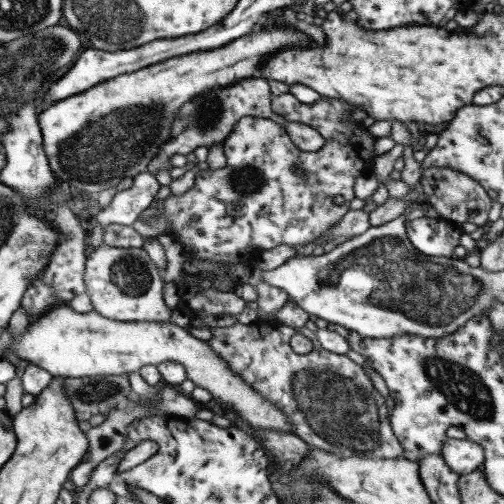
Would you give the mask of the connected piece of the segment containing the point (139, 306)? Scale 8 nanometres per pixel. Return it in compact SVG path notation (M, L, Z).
M103 243L97 250L89 249L84 284L93 310L106 318L122 322L170 321L172 309L164 302L162 274L143 248L111 248Z

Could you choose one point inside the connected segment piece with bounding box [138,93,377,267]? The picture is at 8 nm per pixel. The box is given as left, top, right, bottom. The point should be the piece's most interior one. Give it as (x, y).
(257, 201)

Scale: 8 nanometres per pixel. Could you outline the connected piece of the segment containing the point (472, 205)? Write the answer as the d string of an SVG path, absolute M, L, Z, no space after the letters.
M432 166L425 170L418 184L424 190L423 203L427 207L434 208L440 219L448 219L457 224L472 222L479 227L489 222L488 216L493 200L488 197L478 182L472 181L467 175L455 172L455 170Z

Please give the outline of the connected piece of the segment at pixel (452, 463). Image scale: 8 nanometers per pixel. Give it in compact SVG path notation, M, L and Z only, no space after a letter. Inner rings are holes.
M447 437L440 455L444 459L444 463L461 476L479 470L485 460L484 449L480 447L480 444L468 438Z

